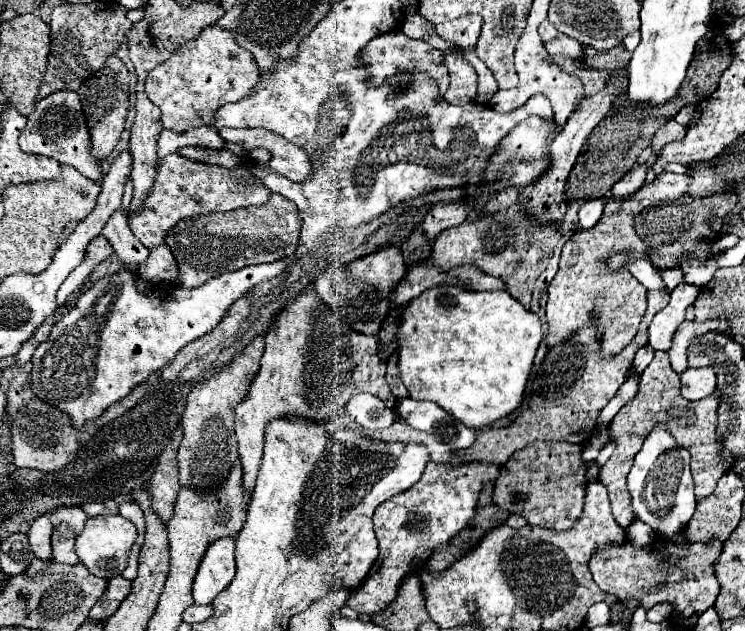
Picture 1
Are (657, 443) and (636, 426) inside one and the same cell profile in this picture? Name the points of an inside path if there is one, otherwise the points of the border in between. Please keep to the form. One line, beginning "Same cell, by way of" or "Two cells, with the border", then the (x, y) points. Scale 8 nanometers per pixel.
Two cells, with the border (628, 489), (627, 477), (633, 466), (635, 455), (641, 450), (645, 439), (658, 426), (663, 426), (681, 447), (689, 451), (690, 470), (694, 484)

